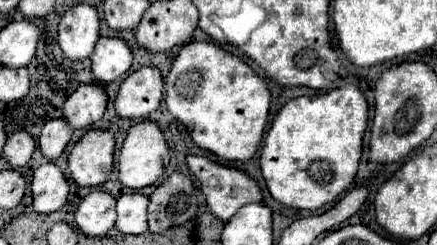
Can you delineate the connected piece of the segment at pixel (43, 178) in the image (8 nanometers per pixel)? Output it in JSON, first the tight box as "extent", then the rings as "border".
{"extent":[32,164,68,214],"border":[[[42,164],[34,170],[32,178],[32,196],[34,196],[34,210],[48,214],[62,208],[68,200],[68,180],[64,172],[54,164]]]}

